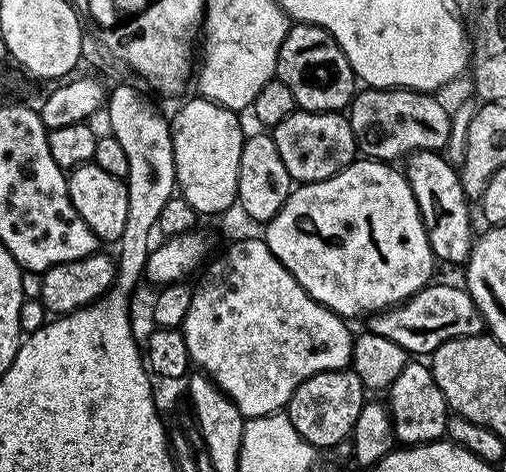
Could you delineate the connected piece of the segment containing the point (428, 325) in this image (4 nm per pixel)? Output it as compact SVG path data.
M428 282L420 292L413 293L401 304L372 312L365 320L366 331L381 338L389 338L389 342L397 342L397 346L401 346L415 358L430 357L437 346L450 340L484 335L483 315L481 310L477 310L477 302L473 302L466 287L435 283Z

